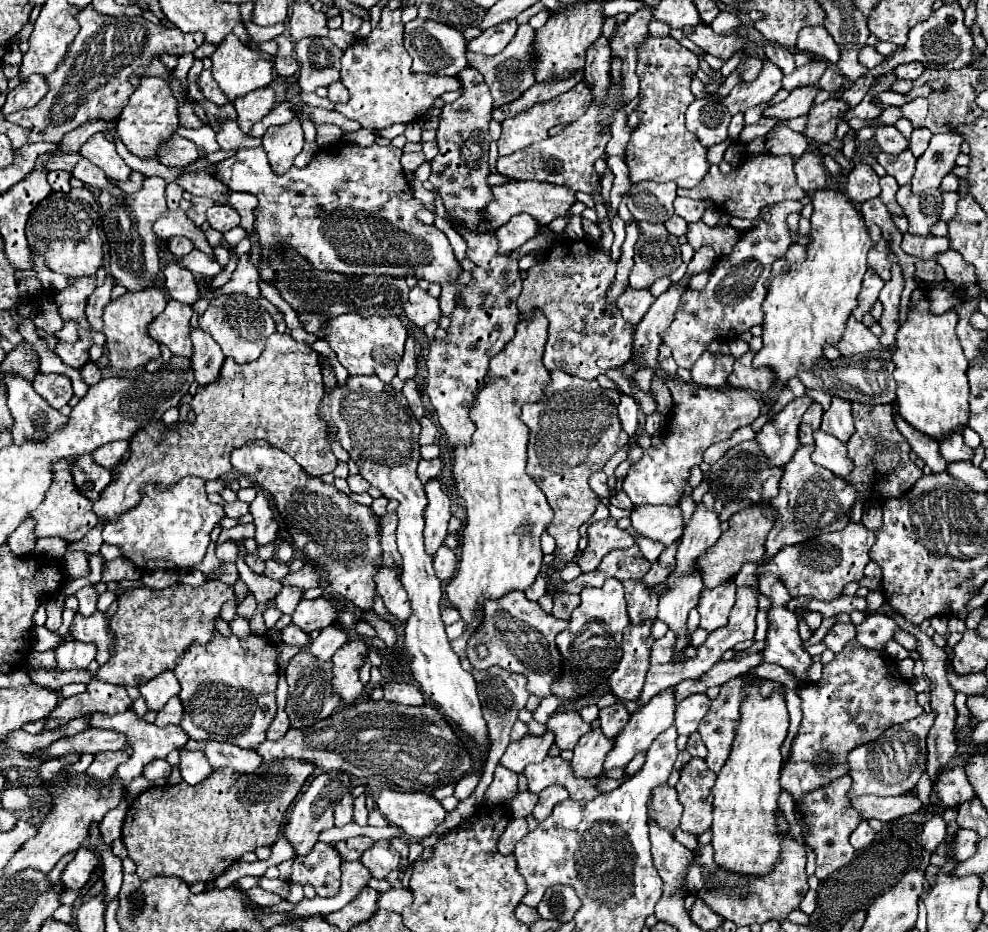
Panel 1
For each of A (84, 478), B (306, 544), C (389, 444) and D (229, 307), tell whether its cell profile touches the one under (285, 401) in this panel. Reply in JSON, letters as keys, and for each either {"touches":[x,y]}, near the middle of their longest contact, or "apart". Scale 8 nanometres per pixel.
{"A":{"touches":[103,489]},"B":{"touches":[276,448]},"C":{"touches":[322,419]},"D":{"touches":[253,360]}}

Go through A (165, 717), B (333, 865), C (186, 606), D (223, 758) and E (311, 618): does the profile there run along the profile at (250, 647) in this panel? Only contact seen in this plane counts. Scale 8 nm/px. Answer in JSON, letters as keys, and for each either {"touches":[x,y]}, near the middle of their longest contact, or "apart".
{"A":{"touches":[182,708]},"B":"apart","C":{"touches":[188,647]},"D":{"touches":[222,741]},"E":"apart"}

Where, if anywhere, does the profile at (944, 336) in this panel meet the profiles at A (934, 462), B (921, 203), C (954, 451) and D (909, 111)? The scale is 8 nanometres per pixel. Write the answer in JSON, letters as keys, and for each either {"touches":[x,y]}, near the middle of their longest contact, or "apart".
{"A":{"touches":[914,427]},"B":"apart","C":{"touches":[952,432]},"D":"apart"}

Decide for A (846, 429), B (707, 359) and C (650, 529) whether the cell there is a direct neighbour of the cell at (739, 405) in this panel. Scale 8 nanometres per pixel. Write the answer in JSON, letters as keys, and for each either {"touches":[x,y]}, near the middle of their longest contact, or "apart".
{"A":"apart","B":{"touches":[708,386]},"C":{"touches":[656,504]}}

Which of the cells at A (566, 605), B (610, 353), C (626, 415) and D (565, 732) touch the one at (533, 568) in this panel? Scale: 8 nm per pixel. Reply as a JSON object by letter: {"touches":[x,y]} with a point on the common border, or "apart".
{"A":"apart","B":{"touches":[547,333]},"C":"apart","D":"apart"}

